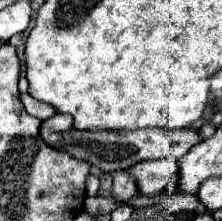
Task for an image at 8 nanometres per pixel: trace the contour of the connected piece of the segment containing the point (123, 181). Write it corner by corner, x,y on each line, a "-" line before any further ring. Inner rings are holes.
116,171
114,173
114,187
112,187
112,199
118,203
130,201
138,193
134,179
126,171

